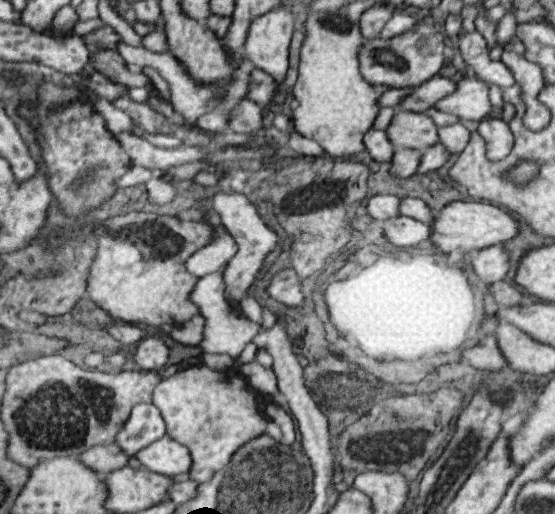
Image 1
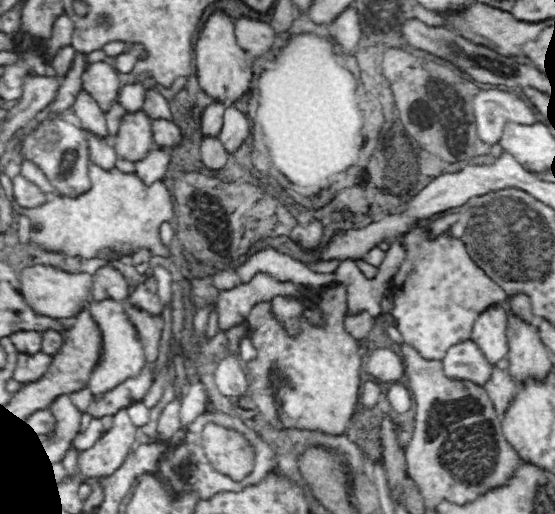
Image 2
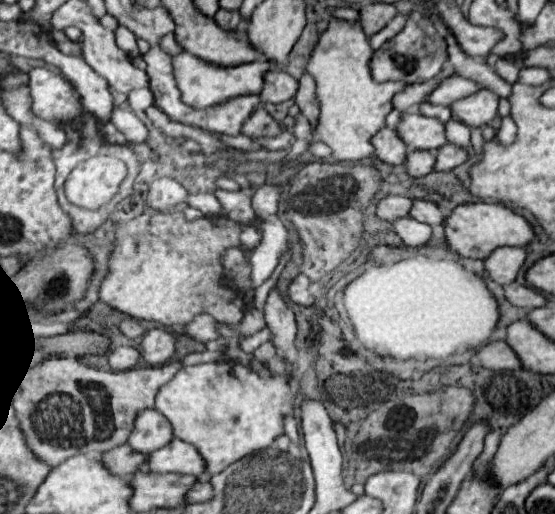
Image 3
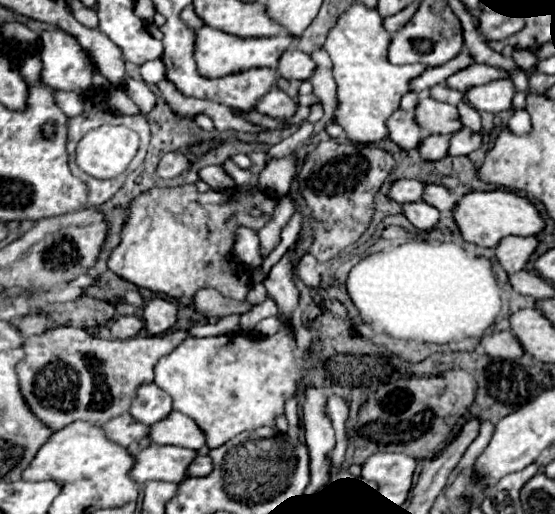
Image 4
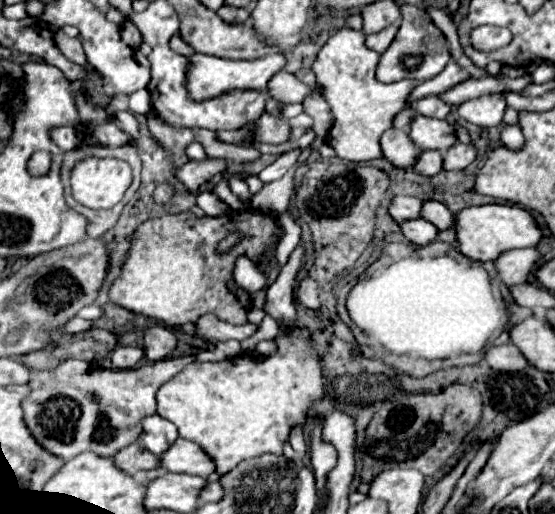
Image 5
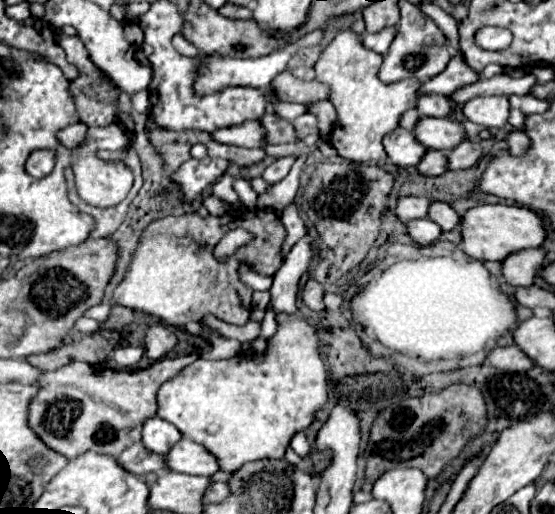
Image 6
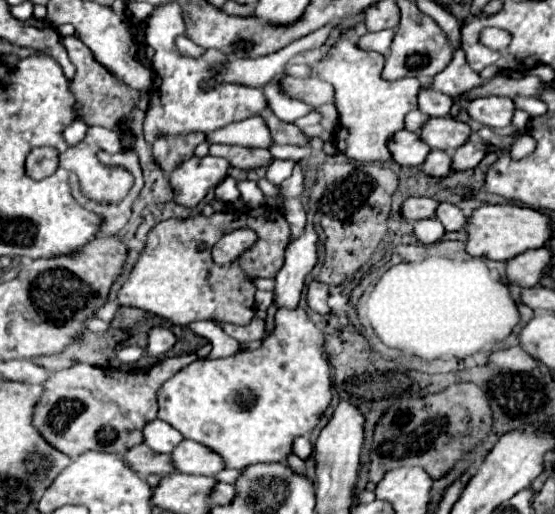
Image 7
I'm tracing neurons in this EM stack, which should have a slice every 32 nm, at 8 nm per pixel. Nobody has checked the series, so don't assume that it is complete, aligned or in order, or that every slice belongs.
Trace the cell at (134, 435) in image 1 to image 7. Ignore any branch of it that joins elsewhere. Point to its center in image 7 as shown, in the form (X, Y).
(160, 436)

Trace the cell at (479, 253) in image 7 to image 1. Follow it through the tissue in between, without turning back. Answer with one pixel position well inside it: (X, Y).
(460, 227)

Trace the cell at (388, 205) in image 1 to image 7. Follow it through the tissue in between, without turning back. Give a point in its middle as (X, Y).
(413, 209)

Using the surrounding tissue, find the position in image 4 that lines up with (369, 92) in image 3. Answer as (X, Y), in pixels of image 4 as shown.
(382, 74)

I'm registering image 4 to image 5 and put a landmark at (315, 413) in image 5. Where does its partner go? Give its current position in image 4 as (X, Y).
(313, 392)

